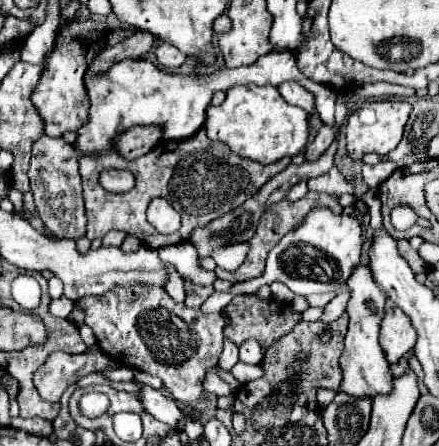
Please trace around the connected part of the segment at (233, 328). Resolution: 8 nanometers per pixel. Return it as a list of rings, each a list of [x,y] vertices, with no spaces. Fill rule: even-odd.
[[[254,294],[236,296],[224,308],[224,314],[230,320],[228,326],[224,328],[224,336],[230,338],[236,346],[244,344],[248,338],[256,338],[264,348],[270,348],[280,336],[292,332],[292,328],[300,320],[300,314],[296,314],[296,312],[292,312],[292,316],[282,316],[284,310],[290,310],[290,306],[288,304],[278,304],[278,302],[272,302],[272,300],[258,300]]]

